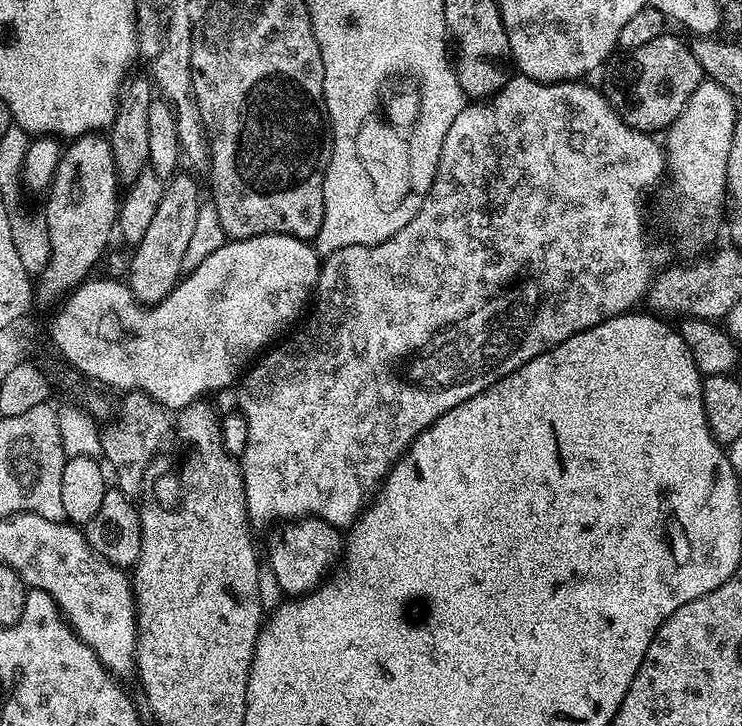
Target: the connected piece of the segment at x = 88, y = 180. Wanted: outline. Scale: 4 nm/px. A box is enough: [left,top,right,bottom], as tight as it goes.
[34,134,118,305]

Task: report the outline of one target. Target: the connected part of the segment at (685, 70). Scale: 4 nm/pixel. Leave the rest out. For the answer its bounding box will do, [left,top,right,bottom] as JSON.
[602,34,702,134]

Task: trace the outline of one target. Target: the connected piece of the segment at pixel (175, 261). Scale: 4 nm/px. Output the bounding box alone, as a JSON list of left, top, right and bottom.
[126,174,200,306]

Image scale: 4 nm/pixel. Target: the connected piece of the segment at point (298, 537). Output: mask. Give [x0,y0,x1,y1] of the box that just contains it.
[266,518,342,598]

